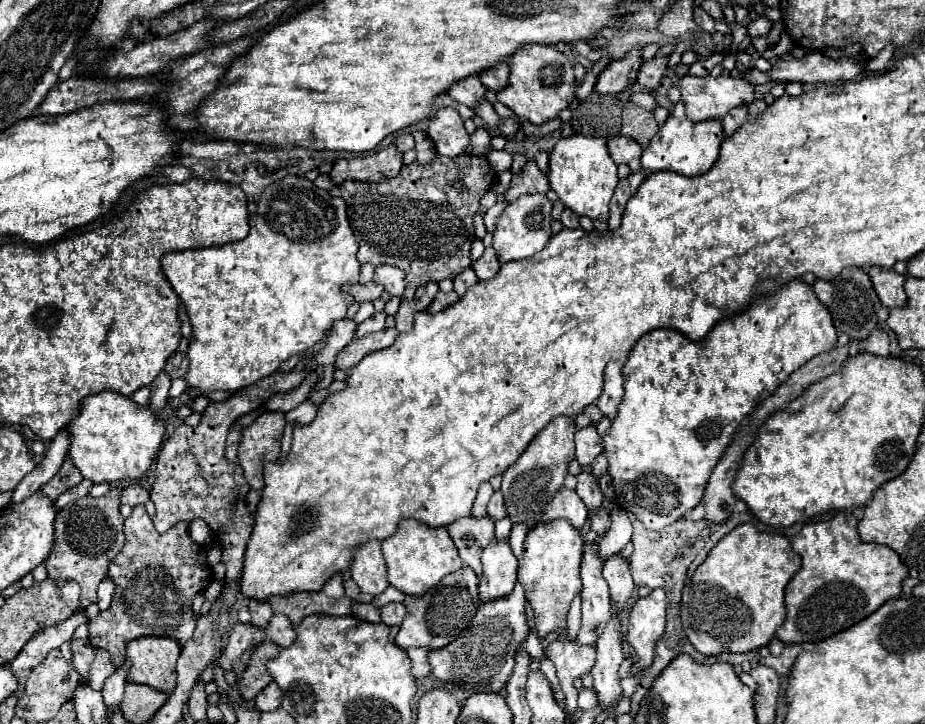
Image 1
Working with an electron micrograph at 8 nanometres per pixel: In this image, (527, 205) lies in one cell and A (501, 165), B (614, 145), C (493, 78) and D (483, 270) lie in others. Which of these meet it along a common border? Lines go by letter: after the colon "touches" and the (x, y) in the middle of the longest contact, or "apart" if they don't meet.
A: apart
B: apart
C: apart
D: touches (496, 255)

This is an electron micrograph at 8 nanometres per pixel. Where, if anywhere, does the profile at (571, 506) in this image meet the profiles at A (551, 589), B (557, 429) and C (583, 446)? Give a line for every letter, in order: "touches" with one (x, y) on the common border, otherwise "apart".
A: touches (562, 518)
B: touches (548, 502)
C: apart

